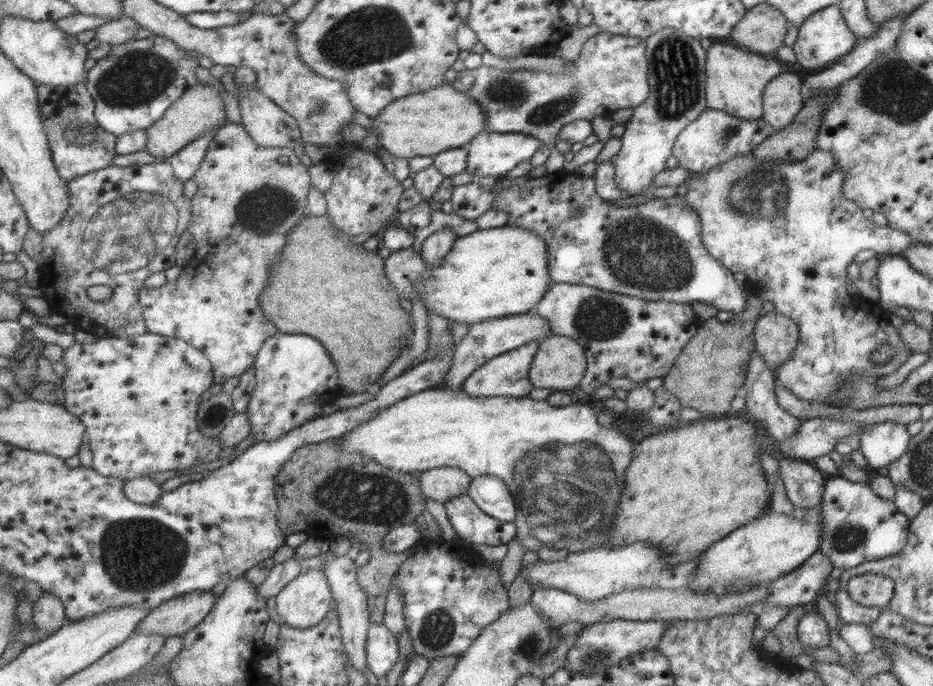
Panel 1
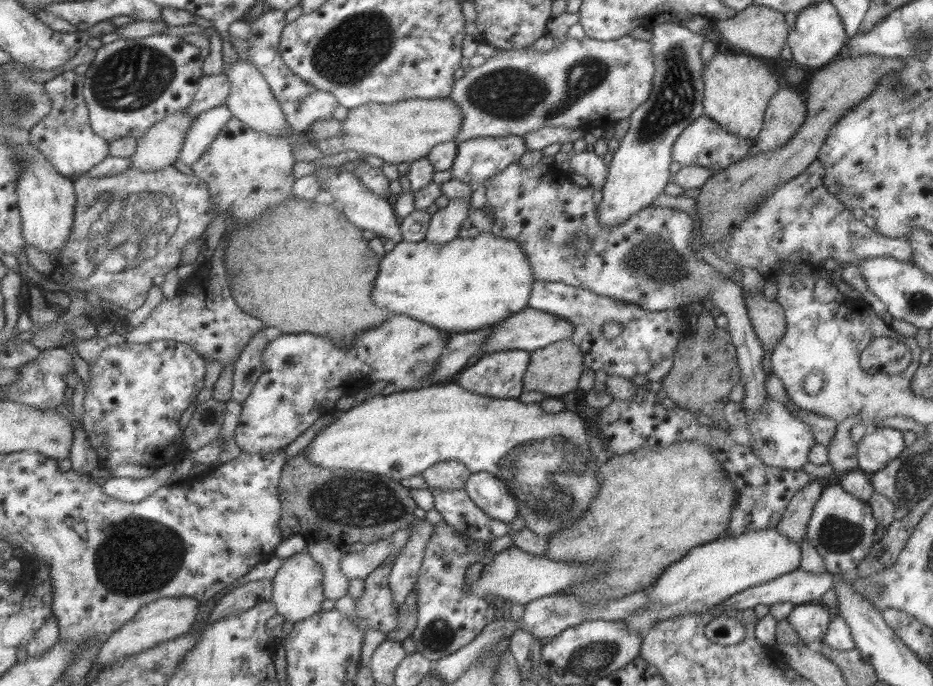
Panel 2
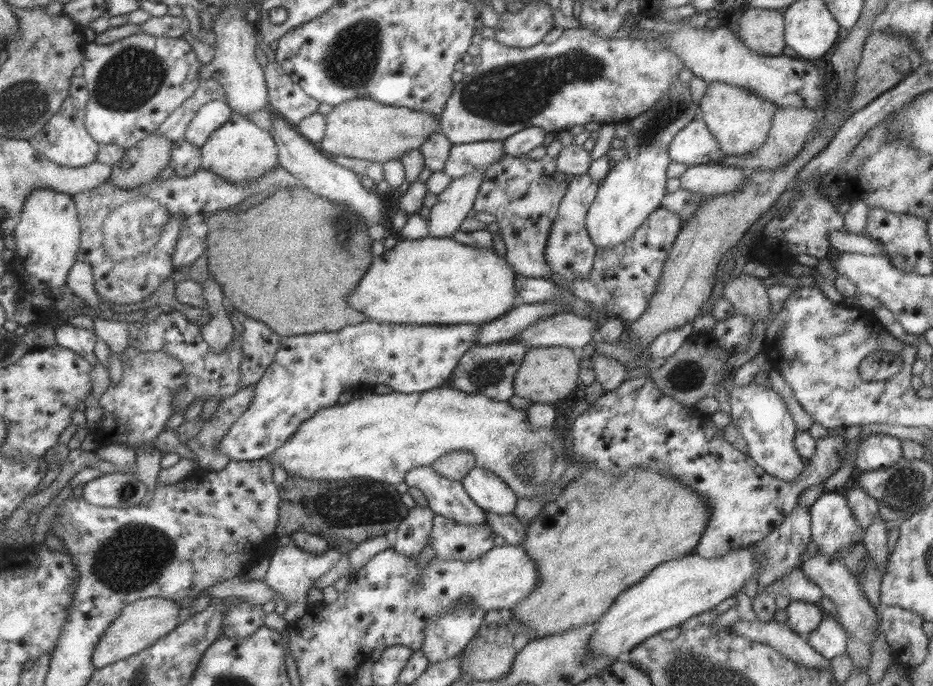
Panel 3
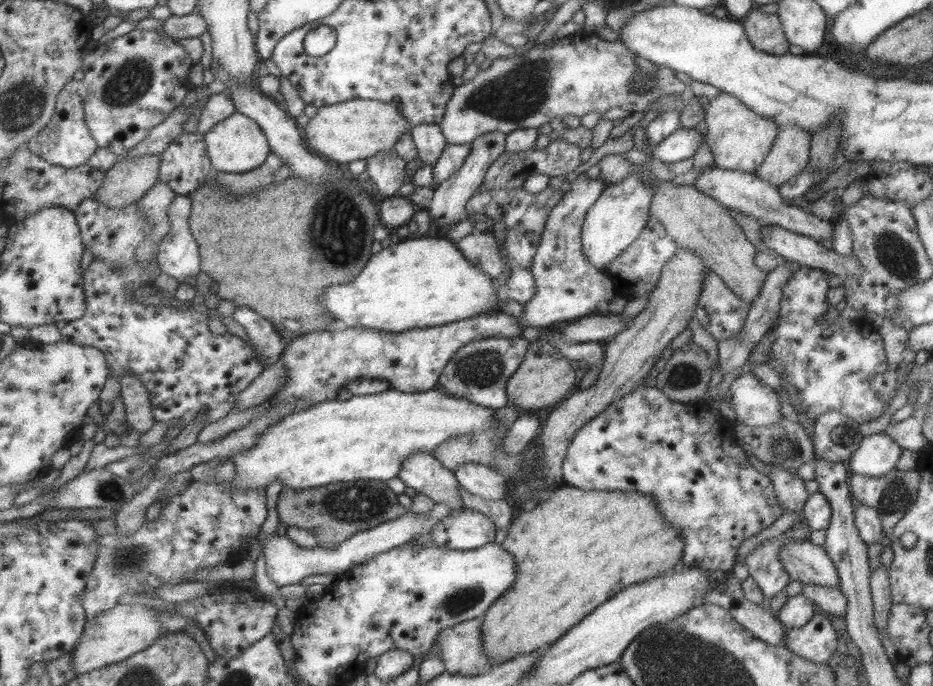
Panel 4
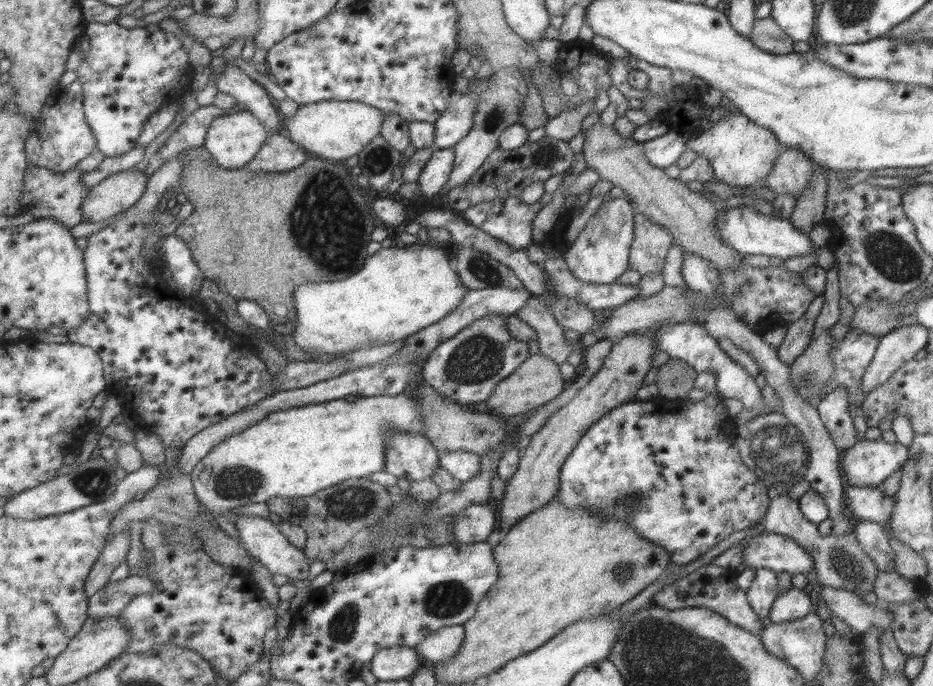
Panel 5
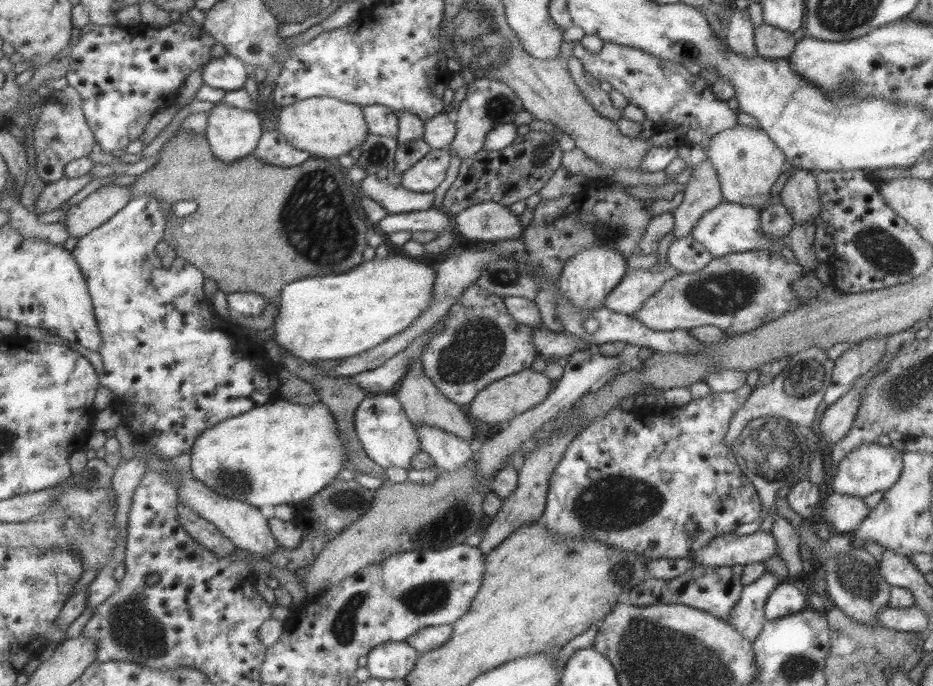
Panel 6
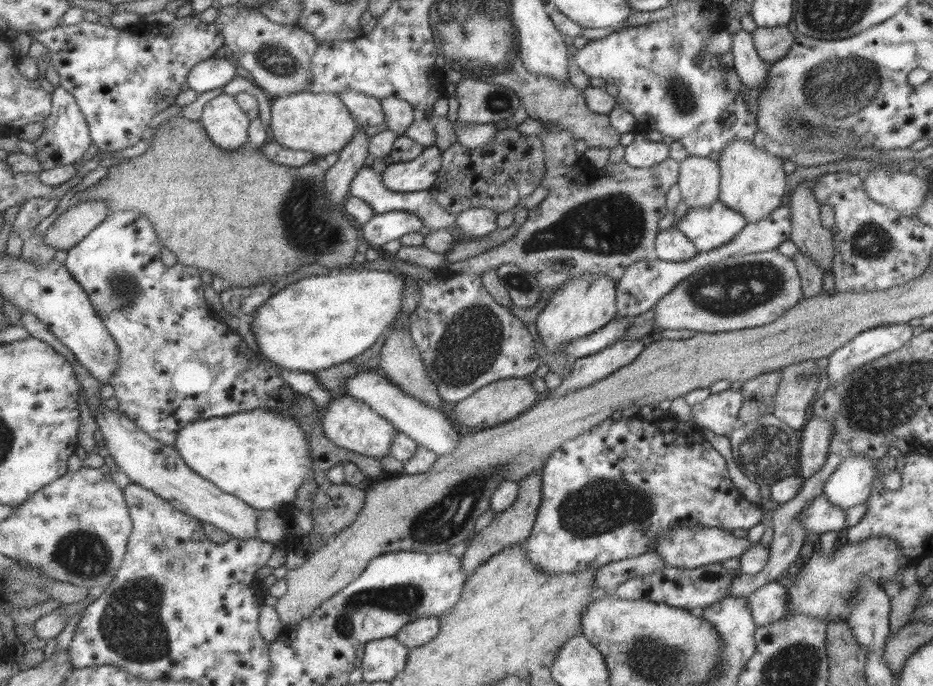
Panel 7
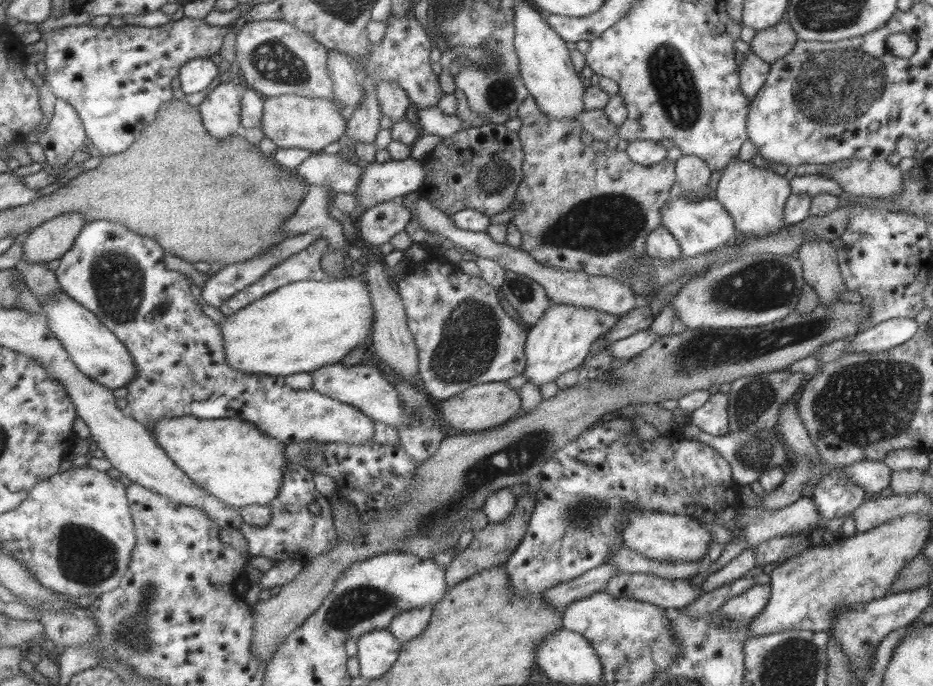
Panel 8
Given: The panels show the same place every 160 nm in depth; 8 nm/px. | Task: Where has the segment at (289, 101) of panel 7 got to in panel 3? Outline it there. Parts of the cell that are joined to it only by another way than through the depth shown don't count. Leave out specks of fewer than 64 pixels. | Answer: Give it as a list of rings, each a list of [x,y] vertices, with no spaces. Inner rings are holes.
[[[352,98],[332,106],[324,120],[323,136],[316,144],[319,151],[330,157],[348,156],[382,163],[398,159],[406,150],[417,149],[429,133],[438,131],[441,118],[420,110],[389,106],[370,98]]]

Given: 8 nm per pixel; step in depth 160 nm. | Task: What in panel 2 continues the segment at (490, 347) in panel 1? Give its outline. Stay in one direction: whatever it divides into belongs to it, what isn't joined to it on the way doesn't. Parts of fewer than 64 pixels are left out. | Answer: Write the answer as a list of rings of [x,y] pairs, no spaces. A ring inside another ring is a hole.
[[[523,307],[519,312],[509,315],[503,321],[491,325],[486,332],[486,341],[480,346],[478,356],[504,350],[525,350],[531,353],[534,350],[553,344],[559,340],[567,340],[572,337],[574,326],[563,317],[541,312],[531,307]]]

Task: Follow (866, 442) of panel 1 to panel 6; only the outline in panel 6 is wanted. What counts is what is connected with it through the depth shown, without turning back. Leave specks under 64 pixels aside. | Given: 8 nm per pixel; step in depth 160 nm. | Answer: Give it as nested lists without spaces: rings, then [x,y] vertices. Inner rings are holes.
[[[877,442],[860,445],[856,450],[849,452],[841,462],[838,462],[837,472],[829,480],[831,483],[830,491],[835,494],[864,498],[873,492],[889,490],[901,474],[903,453],[903,450],[897,452],[891,446],[883,447]]]

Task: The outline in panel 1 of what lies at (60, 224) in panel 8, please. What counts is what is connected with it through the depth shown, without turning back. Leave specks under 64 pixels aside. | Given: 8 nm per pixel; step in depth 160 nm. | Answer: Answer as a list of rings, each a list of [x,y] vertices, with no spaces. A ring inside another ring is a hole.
[[[199,81],[198,84],[188,88],[166,108],[166,112],[161,118],[158,118],[149,128],[144,130],[146,134],[145,152],[156,158],[167,160],[168,157],[180,151],[193,139],[200,137],[205,131],[215,132],[218,126],[227,122],[219,93],[211,89],[209,85],[204,85]]]

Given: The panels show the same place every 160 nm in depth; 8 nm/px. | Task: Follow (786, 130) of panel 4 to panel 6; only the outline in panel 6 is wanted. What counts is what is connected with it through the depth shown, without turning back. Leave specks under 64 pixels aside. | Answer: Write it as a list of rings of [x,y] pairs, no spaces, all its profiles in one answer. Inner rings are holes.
[[[793,168],[777,200],[787,209],[794,224],[819,217],[818,188],[811,171]]]

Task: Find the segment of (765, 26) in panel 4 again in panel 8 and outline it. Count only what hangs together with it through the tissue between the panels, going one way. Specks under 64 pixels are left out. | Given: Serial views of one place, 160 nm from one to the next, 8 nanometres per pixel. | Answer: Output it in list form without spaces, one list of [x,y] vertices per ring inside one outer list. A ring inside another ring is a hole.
[[[781,20],[767,29],[755,31],[748,46],[755,56],[771,64],[778,58],[784,57],[794,47],[797,40],[788,21]]]

